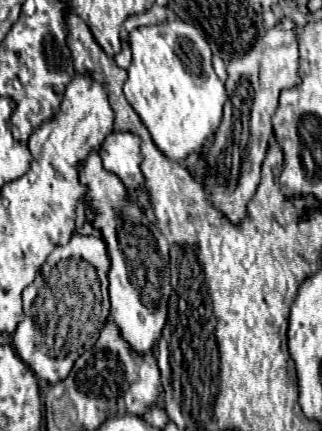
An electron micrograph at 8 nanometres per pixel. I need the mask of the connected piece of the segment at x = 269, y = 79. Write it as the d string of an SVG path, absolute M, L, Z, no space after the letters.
M283 17L279 21L279 25L267 29L251 47L249 53L245 53L239 59L231 59L227 65L227 97L233 105L231 111L231 119L229 119L229 127L219 127L215 133L215 139L209 147L207 159L209 159L209 167L211 167L211 177L207 179L207 191L211 193L211 201L215 203L215 207L219 207L219 211L223 211L223 215L227 215L227 219L231 219L231 223L239 223L245 215L245 203L247 199L251 199L251 195L255 193L257 185L259 185L259 175L261 175L261 163L265 159L267 153L267 145L269 139L273 137L273 125L271 119L275 115L277 109L277 99L281 89L289 89L295 87L301 81L299 75L299 31L297 25Z

